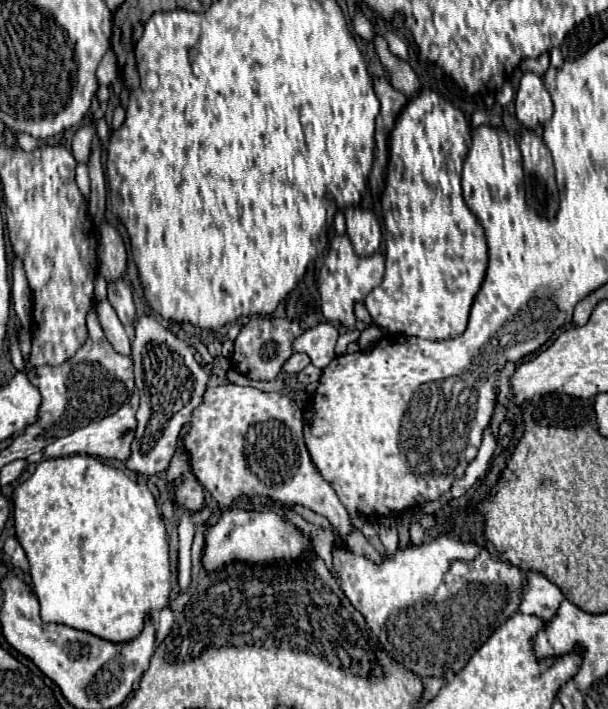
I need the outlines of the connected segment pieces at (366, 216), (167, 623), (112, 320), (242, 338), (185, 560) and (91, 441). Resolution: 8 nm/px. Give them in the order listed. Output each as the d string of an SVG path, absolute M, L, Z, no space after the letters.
M347 207L347 235L359 257L371 257L381 245L381 227L373 211L361 207Z
M163 609L159 611L159 615L155 615L155 631L157 631L157 645L163 641L163 637L167 637L167 633L171 633L171 625L175 623L175 617L171 613L171 609Z
M97 301L95 303L95 311L97 311L97 317L99 317L99 323L101 323L101 329L105 333L105 337L109 339L109 343L113 345L113 349L117 353L123 353L123 355L129 355L131 353L131 343L129 343L129 337L123 329L123 323L119 321L115 309L109 305L109 301Z
M251 317L241 327L235 339L235 351L233 351L235 369L251 379L261 379L261 381L275 379L281 373L283 363L291 357L293 339L302 333L303 330L297 321L277 317Z
M183 511L179 521L179 589L187 591L191 585L191 545L193 545L195 525L191 513Z
M133 393L129 405L123 405L117 413L101 419L101 421L95 421L87 427L81 427L65 437L61 437L59 441L47 445L43 449L43 457L45 459L51 459L51 457L69 457L69 455L91 455L91 457L101 457L101 459L117 459L117 461L125 461L131 453L129 445L133 441L133 435L135 435L135 427L137 427L137 421L135 421L135 413L137 413L137 407L139 407L139 395Z

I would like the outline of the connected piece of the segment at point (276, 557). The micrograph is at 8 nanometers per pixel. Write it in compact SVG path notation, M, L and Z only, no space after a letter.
M231 509L225 511L223 517L215 527L209 529L205 537L205 549L203 549L203 565L207 571L213 571L221 565L227 565L231 561L245 561L245 563L257 563L257 565L269 565L279 561L297 561L305 555L305 551L311 551L311 545L307 537L295 529L291 523L283 521L273 511L245 511L245 509Z

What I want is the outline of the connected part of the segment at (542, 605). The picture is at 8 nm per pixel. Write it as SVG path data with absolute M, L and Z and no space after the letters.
M527 571L527 583L521 591L521 603L519 611L525 615L535 615L539 619L549 621L559 603L563 601L563 595L557 585L553 585L547 577L535 571Z

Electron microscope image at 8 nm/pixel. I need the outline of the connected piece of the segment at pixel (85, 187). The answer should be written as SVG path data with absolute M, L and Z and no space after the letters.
M85 163L77 165L77 185L79 185L79 191L85 195L85 199L89 199L91 181L89 181L89 173L87 173L87 165Z

